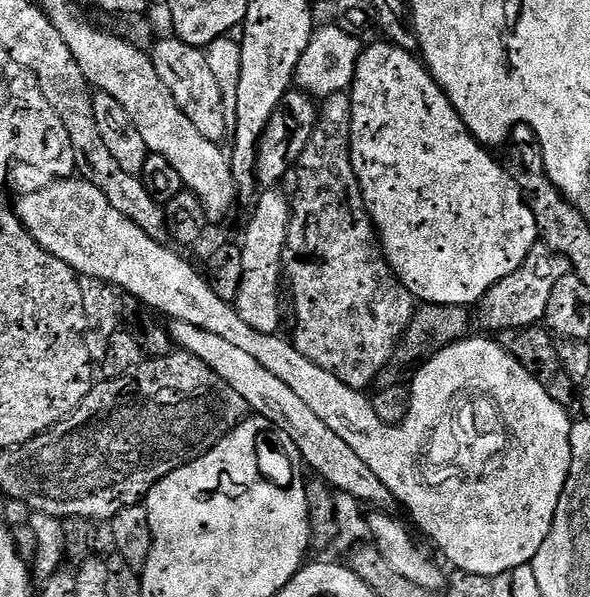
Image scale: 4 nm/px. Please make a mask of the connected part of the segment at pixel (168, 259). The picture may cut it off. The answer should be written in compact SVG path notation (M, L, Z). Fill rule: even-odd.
M58 179L47 185L50 185L47 189L38 189L35 193L24 194L19 199L18 205L16 201L18 218L21 219L25 229L36 239L36 243L40 243L42 249L48 250L56 259L68 263L68 267L72 267L75 273L82 277L95 277L101 281L106 281L109 285L113 285L115 289L123 294L135 297L147 309L170 321L192 323L192 327L212 331L212 335L220 335L220 339L226 340L227 343L233 343L235 347L242 348L247 355L252 355L252 359L256 359L256 363L268 367L268 371L272 371L272 375L276 375L276 379L281 379L325 425L332 427L332 431L336 431L336 435L340 435L340 439L344 439L344 443L348 443L348 447L352 447L352 451L356 451L356 455L360 455L360 459L364 459L364 463L368 463L368 467L372 467L376 479L380 479L380 483L384 483L384 487L388 487L391 498L395 502L399 501L410 512L411 519L418 524L419 530L417 529L417 532L419 534L422 532L424 536L431 537L434 540L435 547L454 564L455 570L463 573L475 573L476 575L513 574L514 570L521 565L529 565L533 562L534 557L540 551L540 547L544 547L544 539L548 539L548 535L552 531L556 507L560 503L560 495L564 491L564 483L568 479L572 467L572 443L570 442L572 417L566 414L569 413L567 406L556 403L556 399L552 399L552 395L548 395L548 391L544 391L544 387L539 381L509 351L503 349L497 340L485 341L484 338L474 335L467 340L457 341L456 344L440 351L440 355L436 355L415 375L410 385L410 410L404 419L404 423L402 425L385 425L380 423L380 419L374 410L373 400L365 392L340 383L340 379L336 379L336 375L324 371L324 367L316 367L316 363L312 363L312 359L304 359L304 355L300 355L300 351L294 346L293 340L286 338L285 341L282 335L278 333L256 331L251 325L244 323L244 319L240 319L237 308L231 302L220 299L220 295L216 295L216 291L212 291L212 287L206 282L205 276L199 270L197 273L188 262L181 261L173 253L173 251L175 252L173 248L170 248L171 250L165 249L167 246L163 242L152 239L147 233L140 231L140 227L136 227L136 223L132 223L132 219L120 215L120 211L116 211L116 207L112 207L112 203L108 203L108 198L105 197L104 191L100 191L100 187L81 179Z

